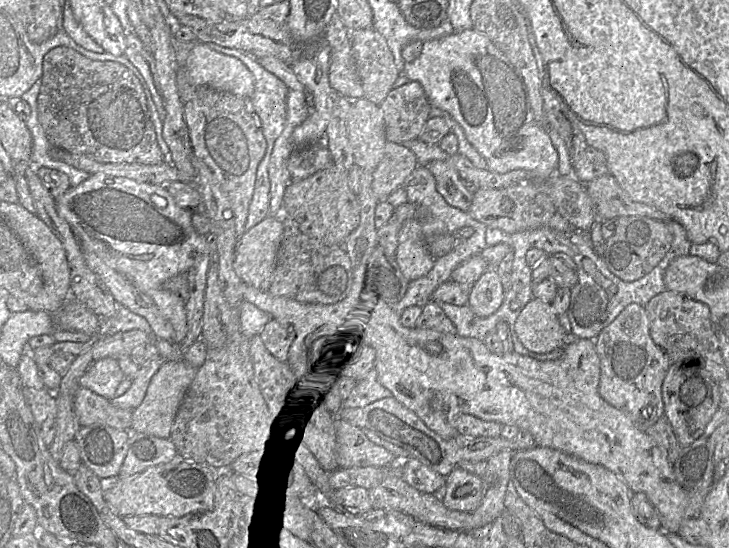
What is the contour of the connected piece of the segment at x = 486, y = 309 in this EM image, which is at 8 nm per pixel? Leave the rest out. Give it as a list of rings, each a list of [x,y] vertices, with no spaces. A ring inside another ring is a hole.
[[[489,268],[473,285],[468,306],[479,317],[496,312],[504,302],[504,290],[496,269]]]

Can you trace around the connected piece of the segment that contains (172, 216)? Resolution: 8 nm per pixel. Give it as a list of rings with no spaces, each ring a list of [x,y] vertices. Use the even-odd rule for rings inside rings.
[[[103,173],[90,175],[90,178],[88,178],[86,181],[79,184],[75,188],[71,188],[59,199],[55,200],[55,204],[58,214],[69,224],[73,234],[77,238],[78,242],[81,244],[82,249],[86,251],[91,251],[99,256],[107,265],[122,274],[129,281],[131,281],[139,290],[141,290],[154,300],[163,317],[171,323],[174,329],[174,343],[181,347],[181,343],[187,335],[186,301],[179,295],[169,290],[166,290],[163,285],[168,279],[181,273],[187,273],[189,269],[195,264],[195,262],[198,261],[199,257],[201,257],[207,251],[212,252],[211,263],[214,261],[214,252],[209,246],[206,237],[196,233],[192,225],[193,212],[180,208],[176,204],[173,197],[169,194],[165,186],[137,182],[133,179],[125,177],[108,176]]]

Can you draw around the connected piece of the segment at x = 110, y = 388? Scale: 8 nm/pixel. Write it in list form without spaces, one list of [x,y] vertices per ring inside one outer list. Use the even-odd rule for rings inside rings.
[[[103,358],[95,362],[80,378],[80,386],[111,400],[125,379],[125,375],[116,359]]]

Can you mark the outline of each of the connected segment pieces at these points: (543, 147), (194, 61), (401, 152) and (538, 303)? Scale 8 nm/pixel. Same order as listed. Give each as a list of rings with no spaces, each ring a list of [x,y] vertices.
[[[472,28],[461,32],[454,32],[451,35],[439,39],[428,41],[413,41],[403,48],[402,56],[405,61],[403,73],[410,79],[410,81],[416,81],[422,85],[426,96],[432,106],[446,111],[453,117],[453,119],[455,119],[460,124],[468,141],[485,158],[488,165],[488,170],[500,174],[514,170],[524,170],[530,173],[530,175],[533,176],[534,180],[546,180],[552,175],[558,175],[558,153],[552,144],[551,138],[545,126],[541,126],[539,123],[536,122],[534,118],[534,114],[529,102],[528,88],[525,84],[521,72],[486,35]]]
[[[196,41],[184,66],[191,85],[208,86],[241,97],[251,97],[255,78],[239,59],[210,49]]]
[[[387,142],[383,159],[372,175],[372,191],[379,202],[387,201],[419,166],[415,154],[402,144]]]
[[[535,297],[520,310],[514,330],[524,347],[535,353],[551,352],[578,338],[566,333],[551,304]]]

